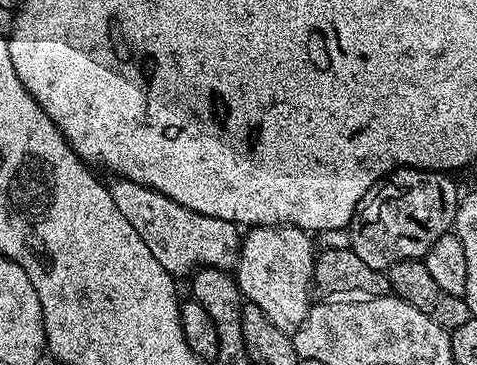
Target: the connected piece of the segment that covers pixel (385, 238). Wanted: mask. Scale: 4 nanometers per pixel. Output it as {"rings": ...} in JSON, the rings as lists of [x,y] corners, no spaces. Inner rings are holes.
{"rings":[[[394,169],[392,173],[382,177],[357,203],[355,214],[349,226],[351,241],[349,247],[369,267],[387,270],[389,266],[398,261],[417,261],[423,258],[441,239],[441,235],[452,232],[455,223],[455,212],[459,206],[460,190],[455,190],[455,185],[450,181],[448,174],[443,171],[432,171],[429,169]]]}

